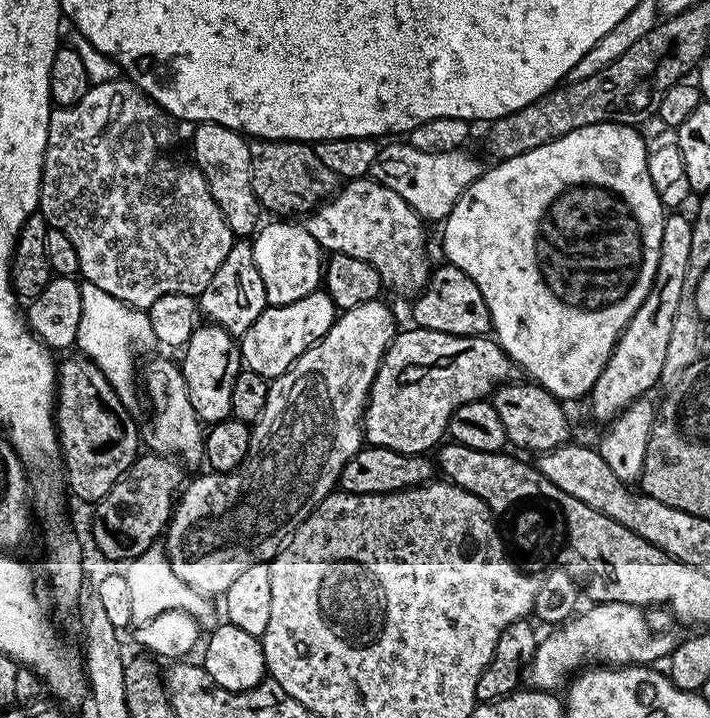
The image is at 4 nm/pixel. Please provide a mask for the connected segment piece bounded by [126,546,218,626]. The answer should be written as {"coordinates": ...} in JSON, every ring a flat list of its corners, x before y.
{"coordinates":[[154,546,146,550,138,558,134,558,127,565,126,575,130,582,130,595,134,614,133,621,137,625,144,625,148,620,164,614,166,611,184,611,192,615,200,626,212,626,217,623,218,608,209,597,203,596,194,586,186,586,178,574,174,574,174,566,170,566,168,553,163,547]]}

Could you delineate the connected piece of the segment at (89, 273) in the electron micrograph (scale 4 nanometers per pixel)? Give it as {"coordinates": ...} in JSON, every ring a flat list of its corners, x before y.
{"coordinates":[[117,78,105,84,93,84,89,87,88,93,78,102,69,108,53,107,48,117,48,145,42,153,42,167,40,170,40,211,46,218,49,228,56,228,74,242,74,250,78,254,80,263,79,275,85,281,98,290,106,290,114,298,118,298,123,304,128,304,131,308,147,310,149,306,162,294,186,294,187,296,199,297,206,286,210,286,210,278,218,270,220,260,212,255,216,252,216,247,220,250,227,250,232,247,234,237,230,226,226,226,226,218,222,210,218,208,218,202,214,201,214,194,210,193,209,183,201,174,195,163,187,162,183,164,176,156,171,156,164,149,164,143,172,140,176,132,172,129,171,117,163,109,157,107,155,103,139,87,126,78]]}

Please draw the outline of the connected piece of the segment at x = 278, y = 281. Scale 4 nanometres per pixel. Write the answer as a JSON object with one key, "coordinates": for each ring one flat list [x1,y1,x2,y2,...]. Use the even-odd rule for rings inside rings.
{"coordinates":[[292,222,280,223,284,224,265,223,251,241,254,262,258,266,258,274,262,274,262,286,266,286,269,305,298,302,298,298,306,298,306,294,317,291,322,284,320,243,310,235,307,227,288,224]]}

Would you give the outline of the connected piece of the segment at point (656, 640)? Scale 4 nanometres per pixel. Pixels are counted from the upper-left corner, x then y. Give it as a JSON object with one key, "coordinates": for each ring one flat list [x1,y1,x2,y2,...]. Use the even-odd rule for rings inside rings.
{"coordinates":[[596,602,591,606,549,631,552,633,537,643,526,673,527,683,529,680,533,689,555,693,585,666,652,666,657,663,655,660,663,661,672,655,673,637,669,633,652,633,646,626,645,609,622,602]]}

